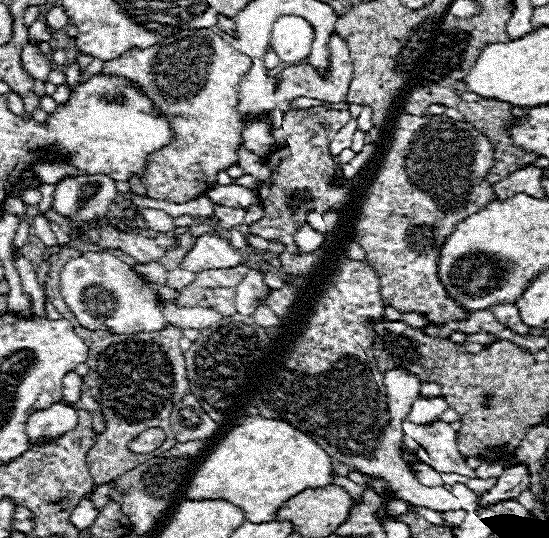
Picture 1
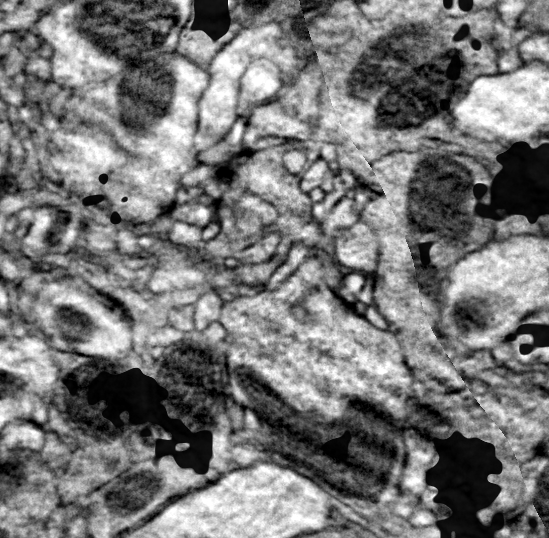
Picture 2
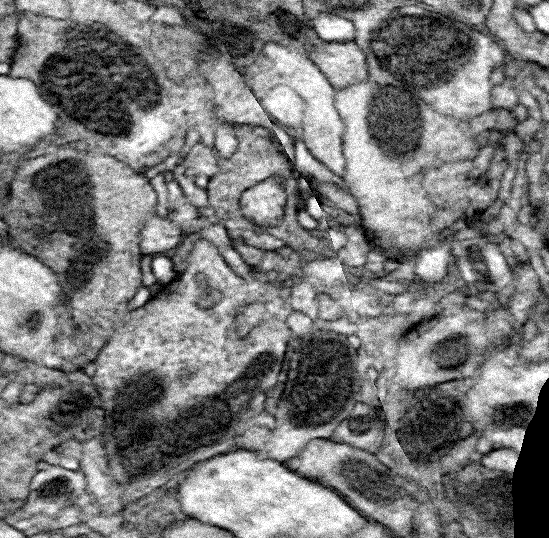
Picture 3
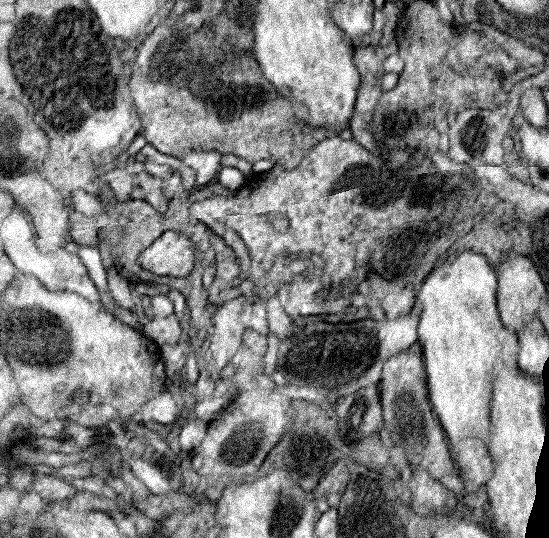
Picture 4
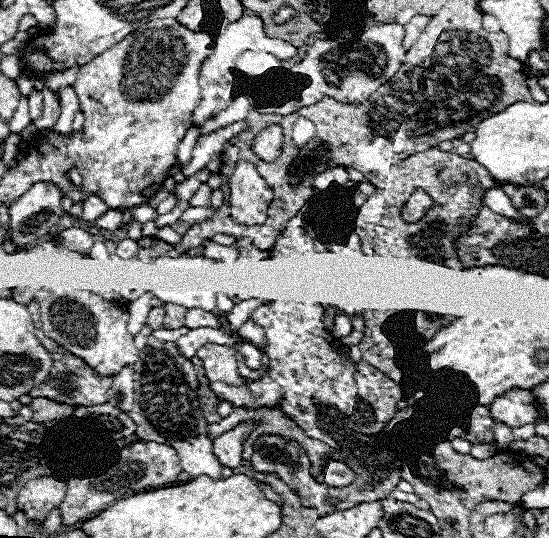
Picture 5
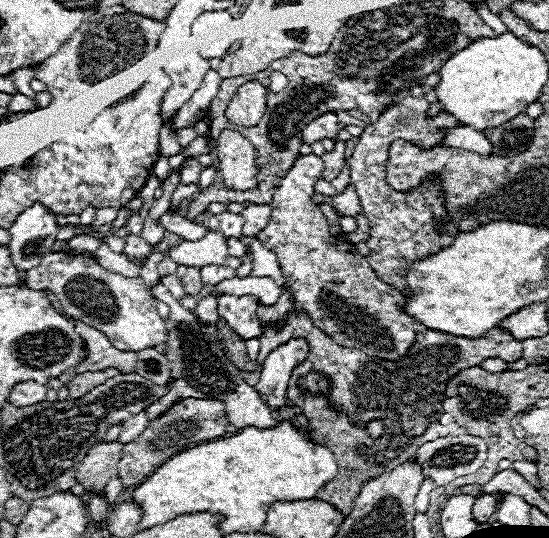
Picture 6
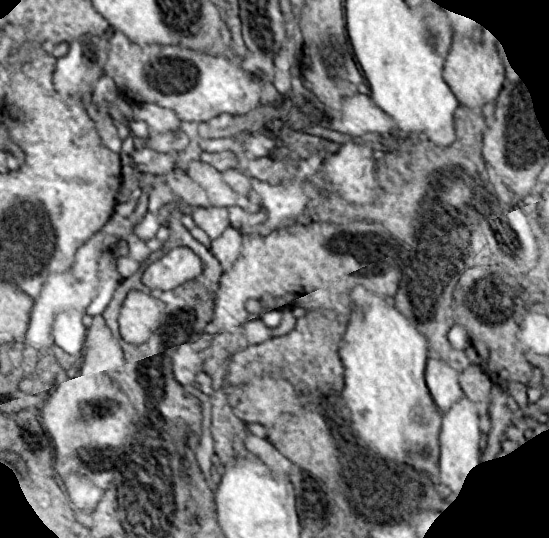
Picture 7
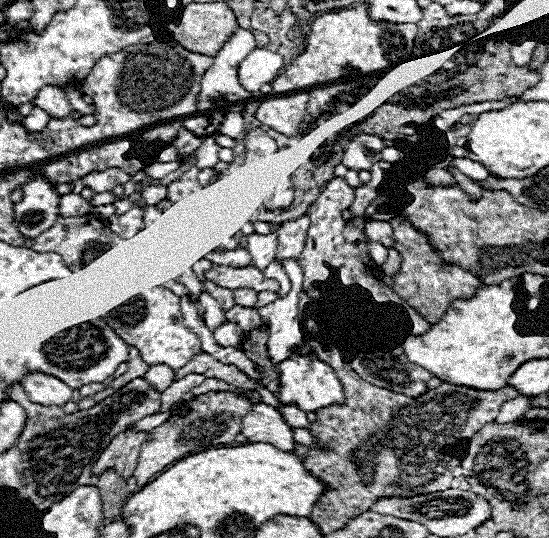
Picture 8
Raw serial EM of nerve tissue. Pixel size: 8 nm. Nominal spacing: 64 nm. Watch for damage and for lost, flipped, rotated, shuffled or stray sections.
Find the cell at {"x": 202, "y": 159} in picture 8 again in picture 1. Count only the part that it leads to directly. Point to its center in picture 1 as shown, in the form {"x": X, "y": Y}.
{"x": 234, "y": 195}

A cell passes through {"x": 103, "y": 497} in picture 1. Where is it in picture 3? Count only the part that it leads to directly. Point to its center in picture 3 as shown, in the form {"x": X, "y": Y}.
{"x": 420, "y": 494}

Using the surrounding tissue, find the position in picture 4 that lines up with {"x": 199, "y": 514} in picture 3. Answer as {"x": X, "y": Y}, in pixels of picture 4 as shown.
{"x": 488, "y": 275}

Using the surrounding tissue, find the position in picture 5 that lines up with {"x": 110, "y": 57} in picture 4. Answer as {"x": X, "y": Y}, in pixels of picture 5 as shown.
{"x": 457, "y": 129}

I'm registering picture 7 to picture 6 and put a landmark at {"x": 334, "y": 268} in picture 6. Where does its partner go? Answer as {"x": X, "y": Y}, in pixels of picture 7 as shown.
{"x": 321, "y": 269}

